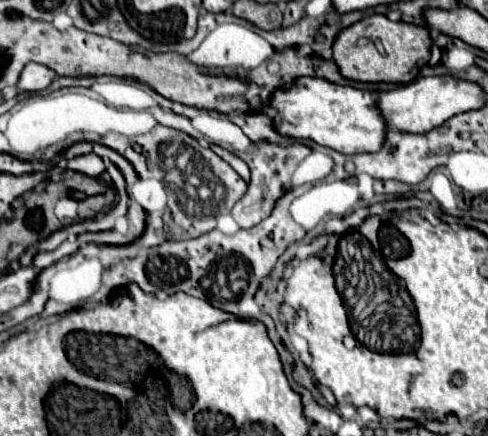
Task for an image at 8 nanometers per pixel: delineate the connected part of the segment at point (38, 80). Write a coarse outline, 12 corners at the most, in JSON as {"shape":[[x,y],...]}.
{"shape":[[27,63],[17,83],[19,91],[45,91],[55,71]]}

